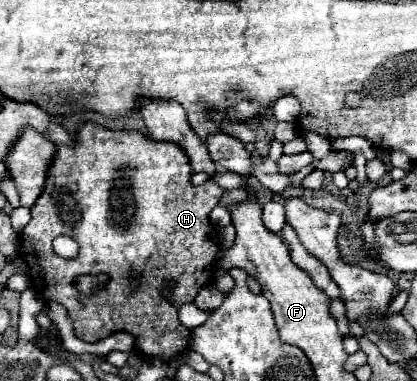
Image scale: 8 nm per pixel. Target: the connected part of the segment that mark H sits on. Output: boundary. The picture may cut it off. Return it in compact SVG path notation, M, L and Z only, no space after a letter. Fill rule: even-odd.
M82 122L76 130L76 140L74 140L74 146L64 146L64 144L56 144L56 154L54 154L54 160L48 168L48 174L46 174L46 184L44 184L44 190L42 194L38 196L36 204L32 206L32 220L24 226L22 230L22 248L20 248L20 256L22 260L28 264L30 268L30 278L32 278L32 284L36 288L36 292L44 300L56 301L64 308L66 308L70 318L72 319L74 330L76 330L76 336L84 342L98 342L106 336L110 336L112 332L130 332L136 336L136 350L140 354L144 354L146 358L160 358L164 362L170 362L170 358L176 358L178 354L182 354L184 350L188 350L188 344L190 344L190 330L180 322L178 318L178 308L182 304L190 304L194 302L194 296L198 292L198 288L202 288L204 284L208 284L212 280L212 270L214 270L214 260L216 260L216 250L218 250L218 244L212 242L212 236L214 236L214 230L210 226L210 212L212 208L216 206L218 198L224 194L224 190L220 188L212 179L207 180L203 185L192 186L190 182L190 176L192 176L192 166L190 166L190 160L186 158L186 152L176 144L176 142L154 142L152 138L144 136L142 132L136 132L136 130L108 130L104 126L96 126L92 122ZM56 236L70 236L72 240L76 240L78 244L78 256L72 258L72 260L66 260L66 258L60 258L54 248L52 248L52 240ZM106 272L110 278L92 294L80 294L78 290L78 278L82 274L90 274L90 276L98 276ZM166 284L172 284L168 296L162 294L164 286Z

